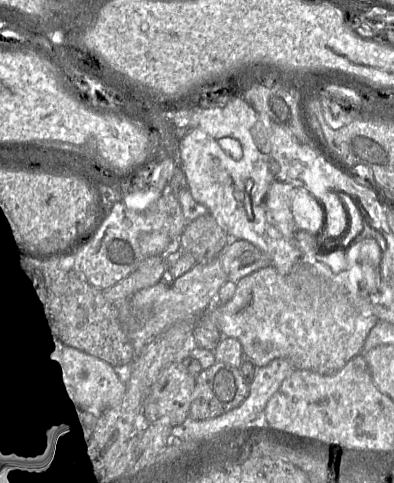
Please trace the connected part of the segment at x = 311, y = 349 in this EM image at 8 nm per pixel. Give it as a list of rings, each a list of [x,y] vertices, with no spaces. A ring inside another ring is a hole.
[[[271,264],[239,280],[232,299],[224,305],[215,304],[215,306],[211,308],[211,320],[219,327],[223,337],[233,337],[240,342],[244,353],[244,359],[250,360],[256,367],[265,366],[277,358],[284,358],[289,360],[295,369],[310,370],[322,375],[335,374],[343,368],[349,360],[360,354],[370,330],[378,322],[377,317],[373,314],[373,308],[368,299],[365,299],[363,296],[352,296],[347,289],[322,277],[310,266],[294,265],[288,275],[282,275]],[[343,289],[348,292],[348,296],[343,294]]]

